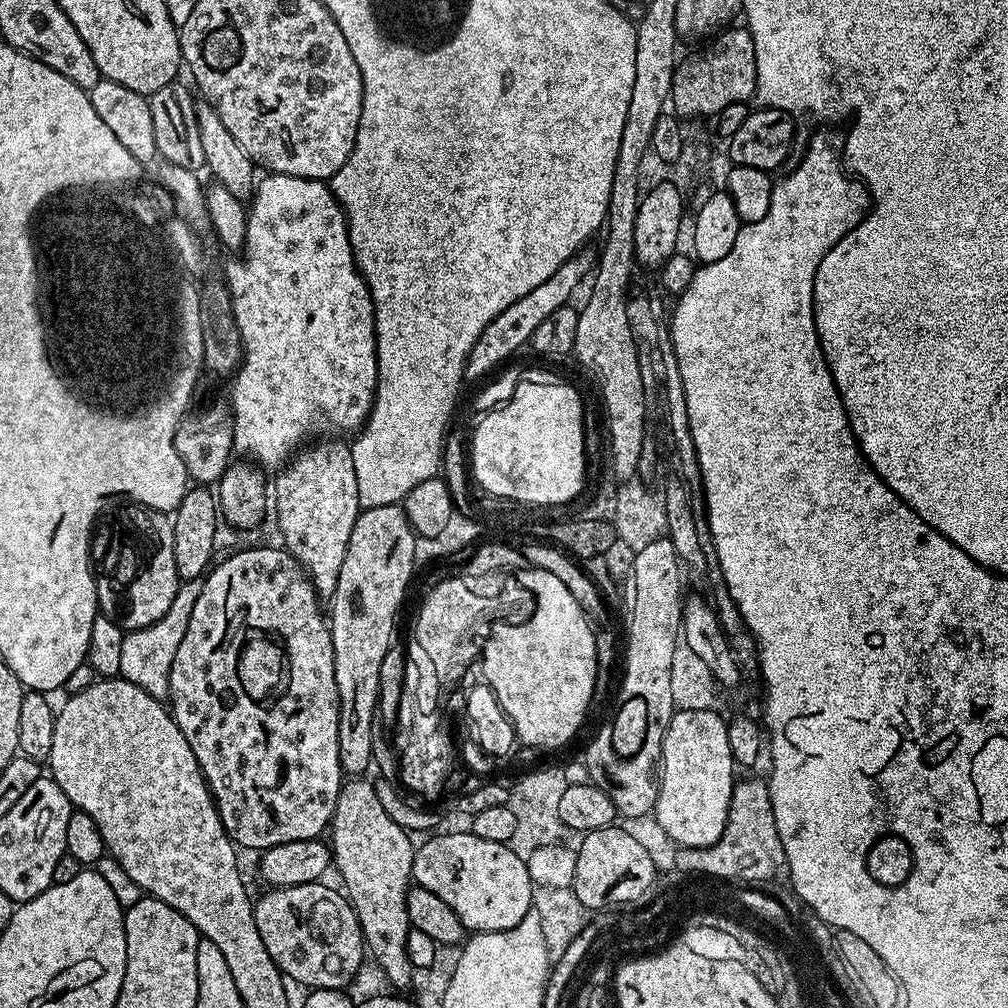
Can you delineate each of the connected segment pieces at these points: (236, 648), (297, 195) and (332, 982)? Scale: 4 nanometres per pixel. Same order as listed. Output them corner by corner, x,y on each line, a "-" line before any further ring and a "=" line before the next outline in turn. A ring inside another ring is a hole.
283,547
277,548
244,548
241,552
236,552
233,556
228,556
224,561
217,563
203,577
200,593
198,594
198,602
194,602
194,610
190,614
190,622
186,626
186,634
182,638
182,642
178,646
178,654
174,654
174,666
170,666
170,686
168,687
167,699
172,700
170,703
170,711
172,717
175,718
176,724
182,730
182,734
190,742
190,746
194,750
194,758
198,762
198,766
204,771
204,779
208,782
208,790
212,793
212,799
216,801
216,809
220,812
220,820
224,824
224,828
228,831
229,838
239,846
250,846
251,848
266,849
273,848
279,844
286,842
298,842
299,840
314,840
321,835
320,831
327,829
332,822
332,816
336,813
336,803
340,797
342,787
342,769
340,767
340,755
338,754
338,718
340,717
340,703
338,702
338,682
334,682
334,642
332,641
332,630
329,621
320,613
322,601
316,595
316,587
308,579
307,572
304,571
302,565
295,560
=
291,177
292,188
268,188
264,192
265,200
259,194
250,200
253,209
265,204
273,208
272,216
264,212
261,216
249,215
246,242
242,249
244,260
236,260
228,268
226,287
232,302
232,317
240,331
240,347
242,359
240,367
234,373
232,384
232,400
230,407
234,417
234,449
241,457
247,458
253,465
261,469
279,470
292,459
294,453
305,443
307,436
320,438
325,434
344,434
364,427
364,421
372,413
372,403
376,397
376,379
378,378
378,362
376,361
376,315
374,302
360,269
356,267
356,259
348,237
348,220
344,217
344,209
334,198
331,187
323,180
307,180
306,178
=
324,882
295,884
289,888
272,888
261,900
255,901
254,907
258,934
262,942
266,942
266,950
270,950
270,958
274,958
274,962
285,976
305,983
308,988
347,989
356,972
365,963
364,932
360,929
352,901
343,891
335,892
334,889
327,888

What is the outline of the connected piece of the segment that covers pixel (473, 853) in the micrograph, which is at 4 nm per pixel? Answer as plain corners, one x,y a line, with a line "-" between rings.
471,830
444,832
441,836
429,835
424,845
415,849
412,858
412,878
419,887
438,894
454,914
458,914
469,933
509,932
514,926
525,923
534,908
534,885
528,873
528,861
515,847
502,842
478,838

